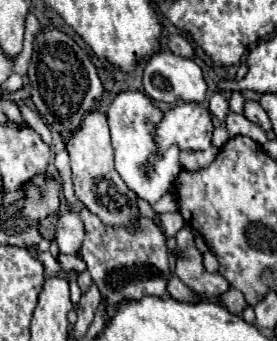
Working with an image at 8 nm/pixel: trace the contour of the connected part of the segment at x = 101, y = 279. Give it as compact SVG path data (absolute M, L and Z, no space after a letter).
M82 208L78 214L86 232L80 256L88 264L88 272L98 286L102 298L106 300L106 322L126 300L140 300L144 296L158 296L166 300L170 296L166 284L172 272L166 238L150 218L140 216L138 224L132 228L108 228L98 216L94 216L86 208Z

